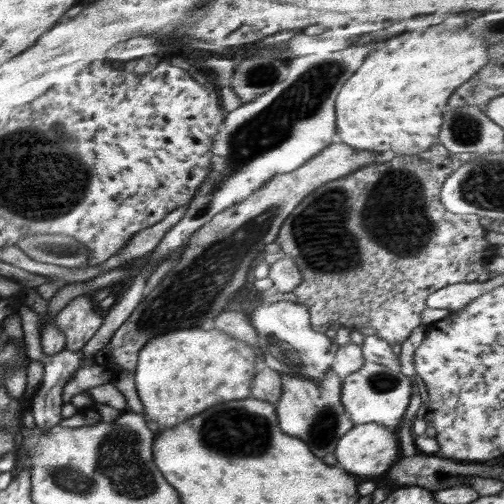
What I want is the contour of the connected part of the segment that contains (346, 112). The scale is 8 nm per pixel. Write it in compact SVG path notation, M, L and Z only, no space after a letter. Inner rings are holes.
M458 22L458 32L436 34L428 28L426 32L408 32L380 42L337 94L337 133L332 143L346 143L358 150L394 150L410 155L424 152L436 143L452 90L488 64L488 40L468 36L464 26Z

